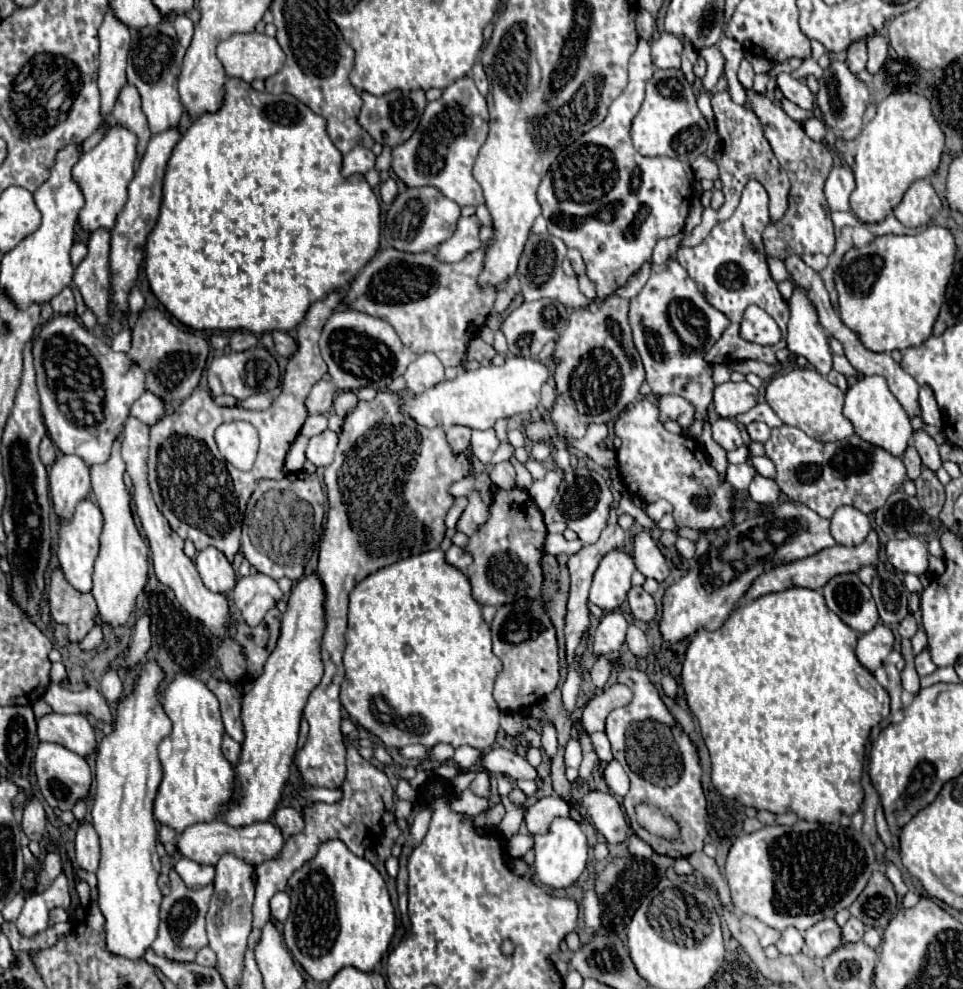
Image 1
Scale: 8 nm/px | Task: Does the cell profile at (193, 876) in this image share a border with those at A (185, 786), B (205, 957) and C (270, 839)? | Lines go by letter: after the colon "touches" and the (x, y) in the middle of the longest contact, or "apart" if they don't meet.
A: apart
B: apart
C: touches (195, 861)

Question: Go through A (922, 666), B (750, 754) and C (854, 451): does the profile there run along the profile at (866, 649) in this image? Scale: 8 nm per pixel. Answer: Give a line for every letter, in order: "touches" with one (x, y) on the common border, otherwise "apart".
A: apart
B: touches (858, 658)
C: apart

